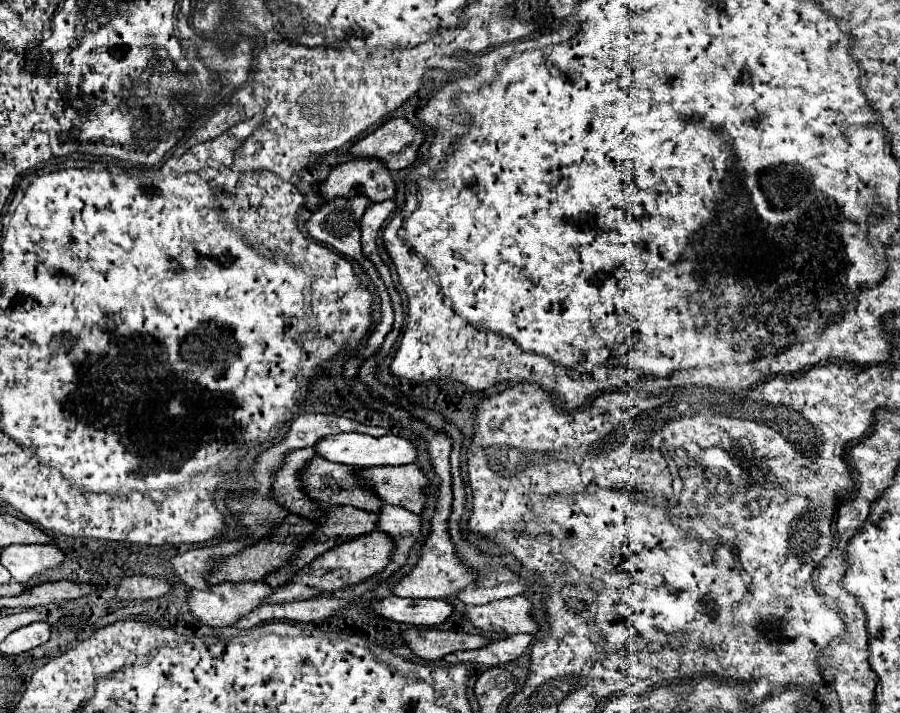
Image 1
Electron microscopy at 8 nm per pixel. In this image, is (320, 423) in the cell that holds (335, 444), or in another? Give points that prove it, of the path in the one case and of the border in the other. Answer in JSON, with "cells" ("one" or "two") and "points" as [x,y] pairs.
{"cells":"two","points":[[314,447],[320,439],[328,437],[329,434],[348,432],[363,433],[376,437],[388,434]]}

